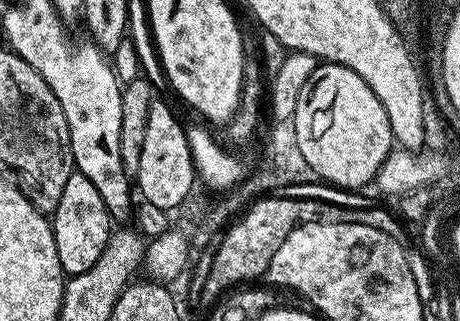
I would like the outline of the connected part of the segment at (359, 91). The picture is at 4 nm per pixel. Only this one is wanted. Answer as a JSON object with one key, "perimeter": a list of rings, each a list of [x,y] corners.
{"perimeter":[[[322,62],[311,73],[299,93],[293,115],[299,153],[314,176],[337,187],[372,184],[377,171],[394,149],[387,113],[375,93],[349,67]]]}

